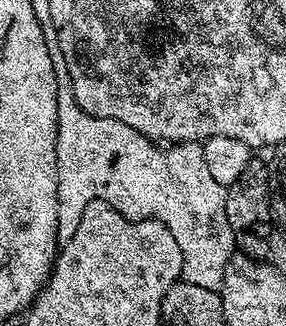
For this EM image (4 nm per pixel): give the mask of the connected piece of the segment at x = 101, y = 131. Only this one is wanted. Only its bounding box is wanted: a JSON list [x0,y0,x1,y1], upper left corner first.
[47,37,235,291]

